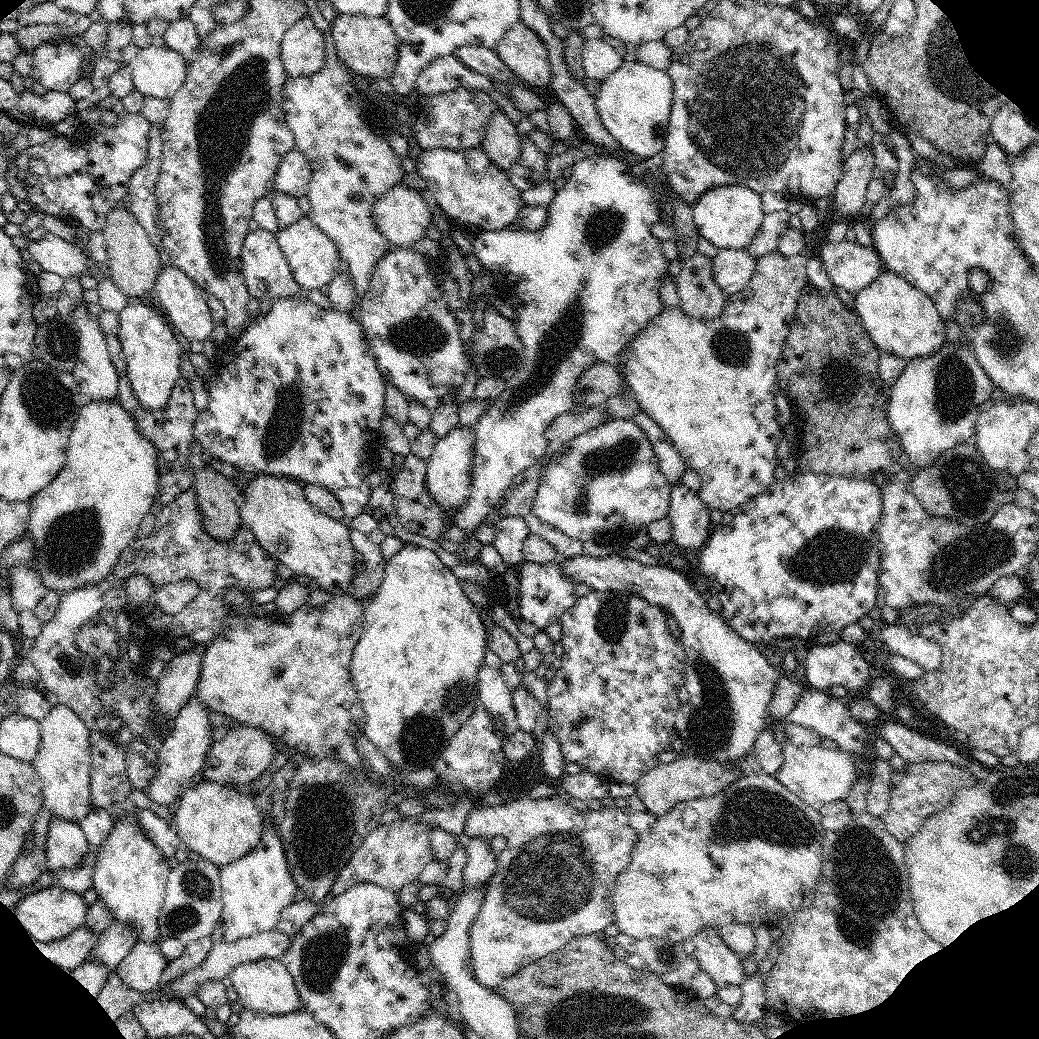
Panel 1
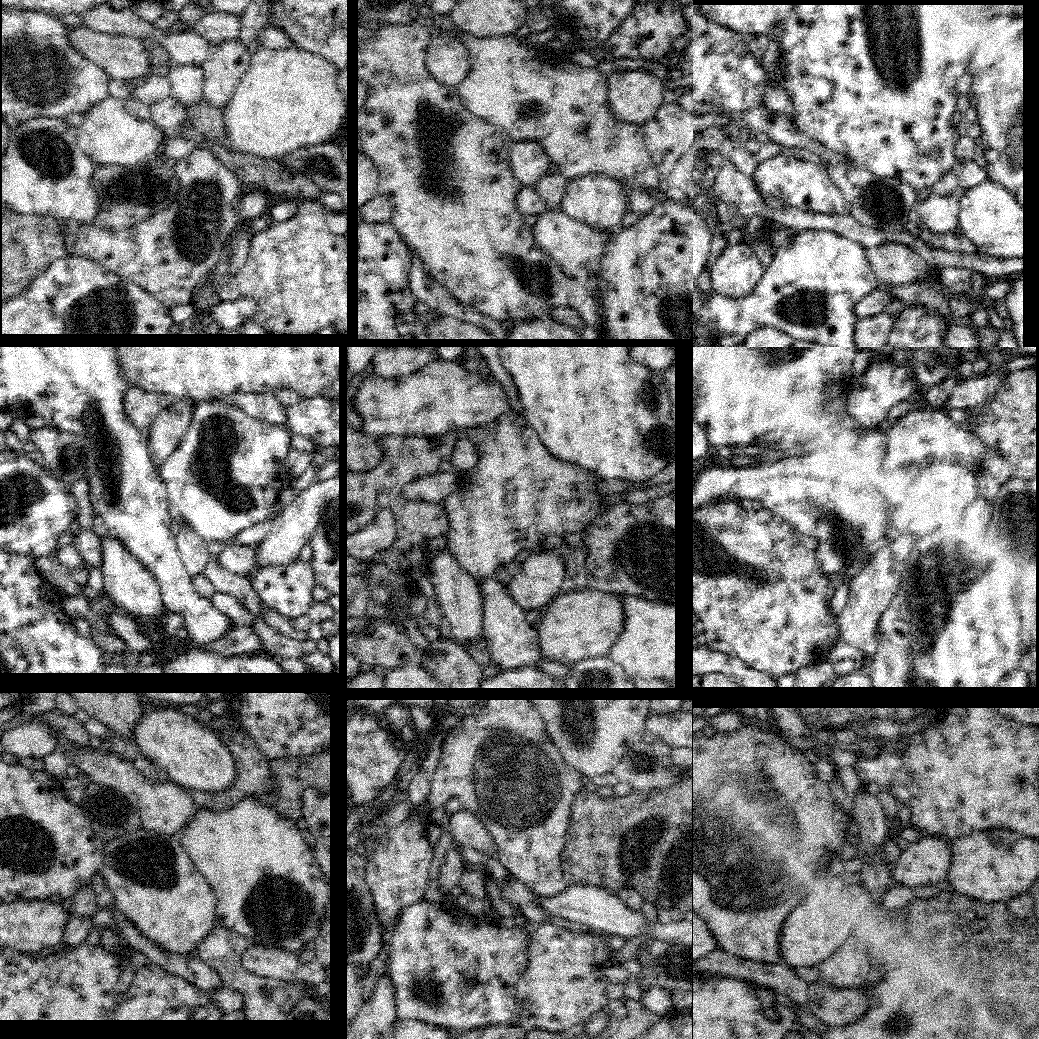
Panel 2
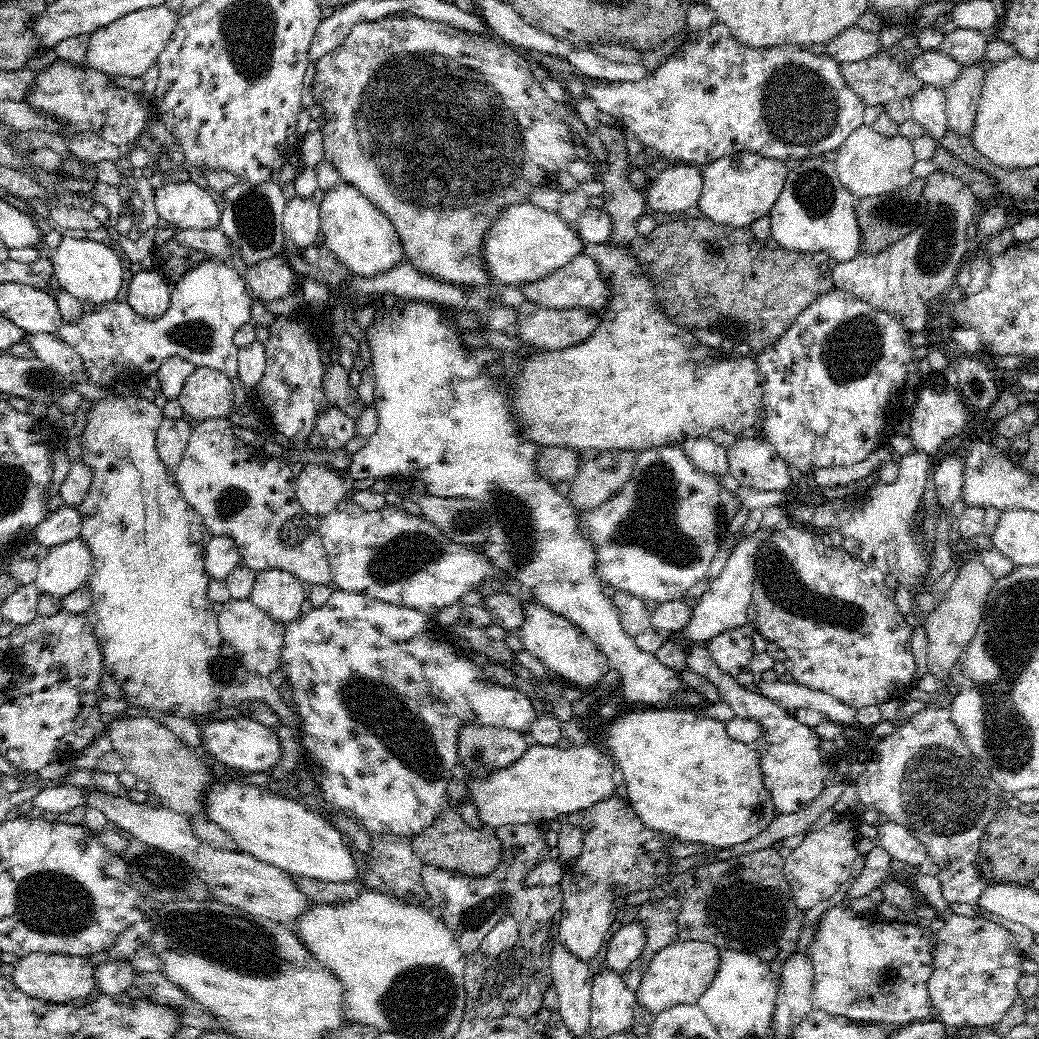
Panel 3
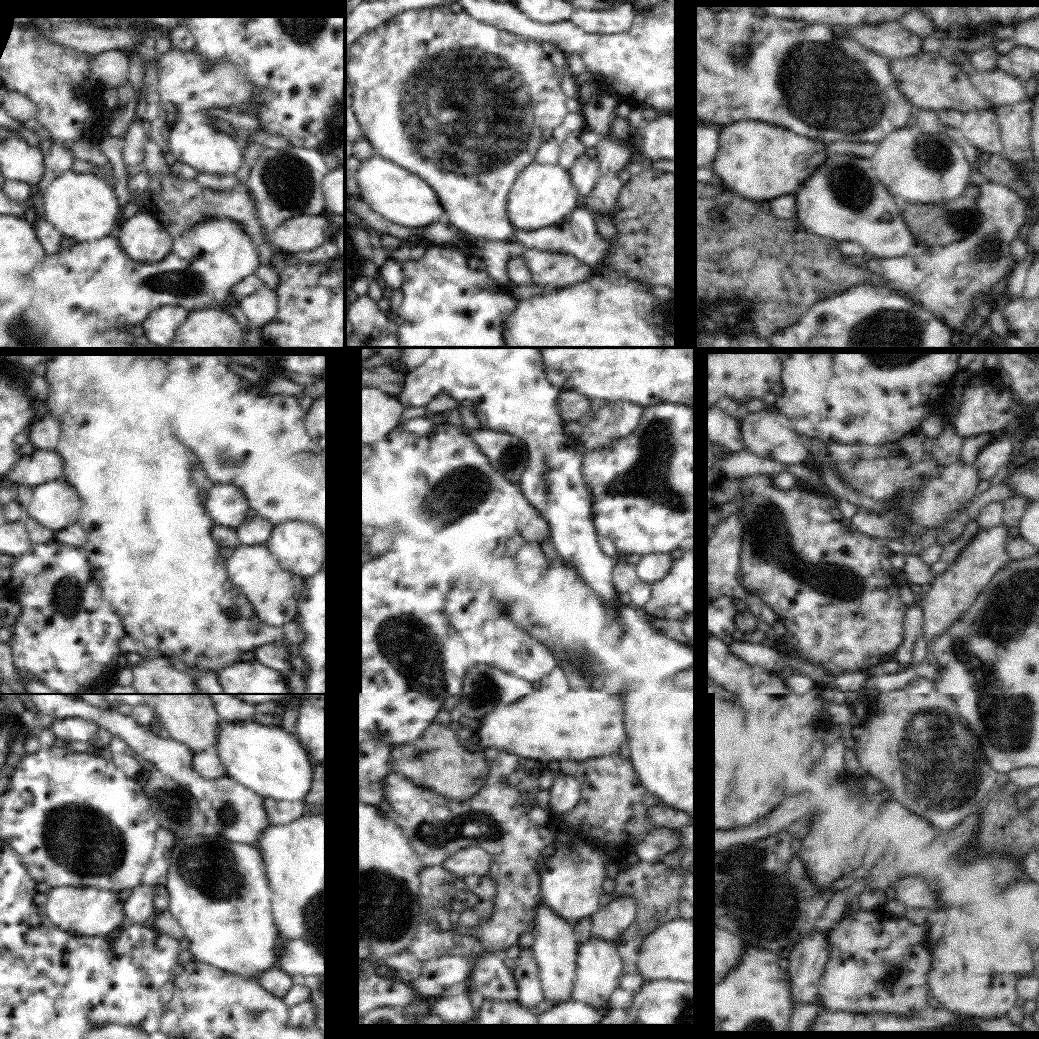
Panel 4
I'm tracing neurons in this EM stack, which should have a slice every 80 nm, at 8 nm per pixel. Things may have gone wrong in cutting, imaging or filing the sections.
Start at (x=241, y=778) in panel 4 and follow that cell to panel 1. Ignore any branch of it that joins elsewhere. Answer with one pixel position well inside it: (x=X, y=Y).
(x=153, y=354)

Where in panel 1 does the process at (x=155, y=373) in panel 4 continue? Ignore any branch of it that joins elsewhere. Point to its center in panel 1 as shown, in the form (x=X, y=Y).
(x=302, y=48)

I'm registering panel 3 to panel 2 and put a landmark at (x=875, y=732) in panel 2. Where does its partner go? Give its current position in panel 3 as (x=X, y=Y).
(x=620, y=64)

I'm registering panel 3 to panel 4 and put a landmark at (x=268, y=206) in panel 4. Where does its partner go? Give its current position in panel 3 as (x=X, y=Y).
(x=243, y=249)

